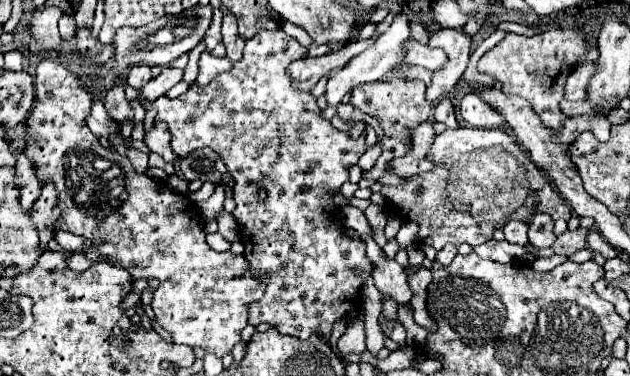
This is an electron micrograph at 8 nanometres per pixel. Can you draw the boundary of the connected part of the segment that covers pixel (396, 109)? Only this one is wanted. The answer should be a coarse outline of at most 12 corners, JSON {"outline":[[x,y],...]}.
{"outline":[[392,78],[354,88],[350,104],[378,120],[382,154],[362,172],[386,174],[426,122],[422,80]]}

